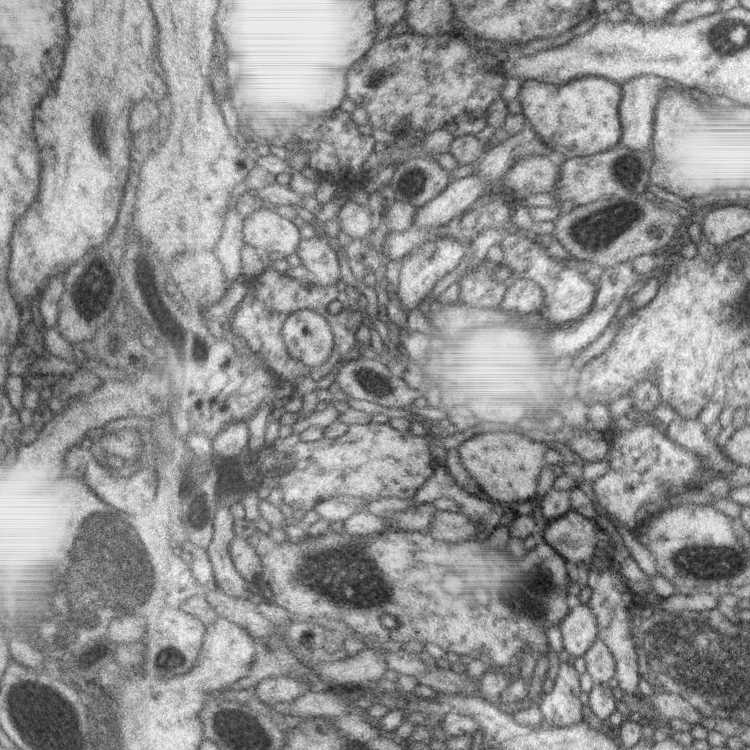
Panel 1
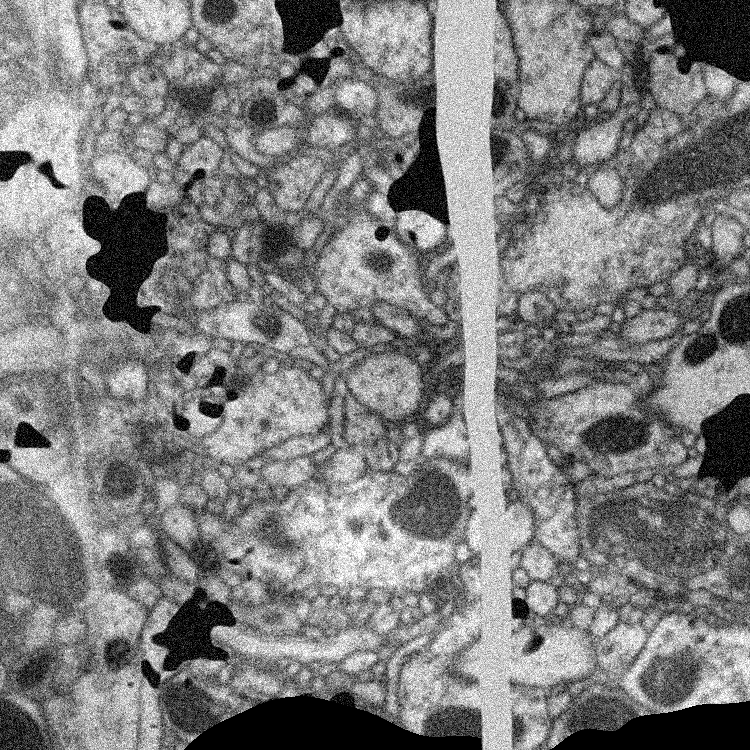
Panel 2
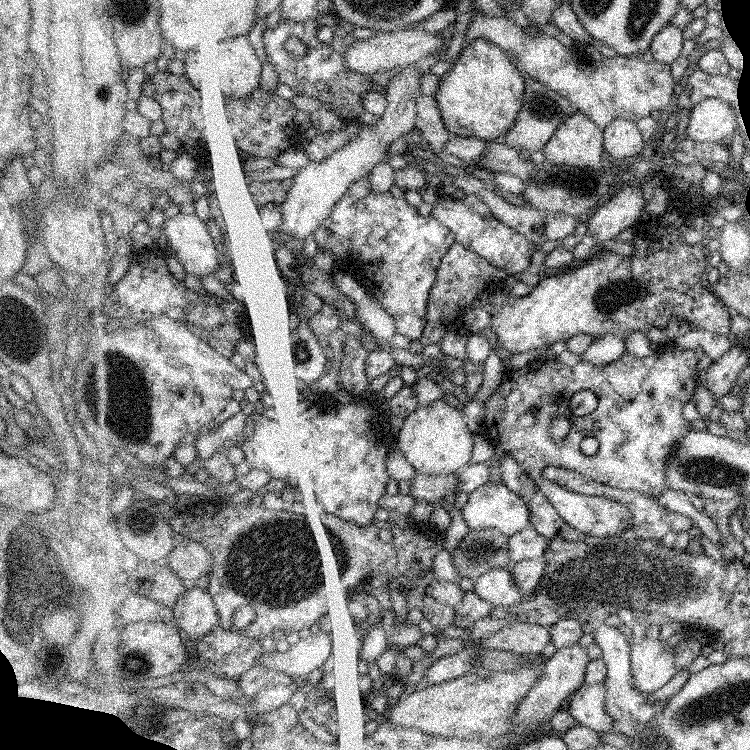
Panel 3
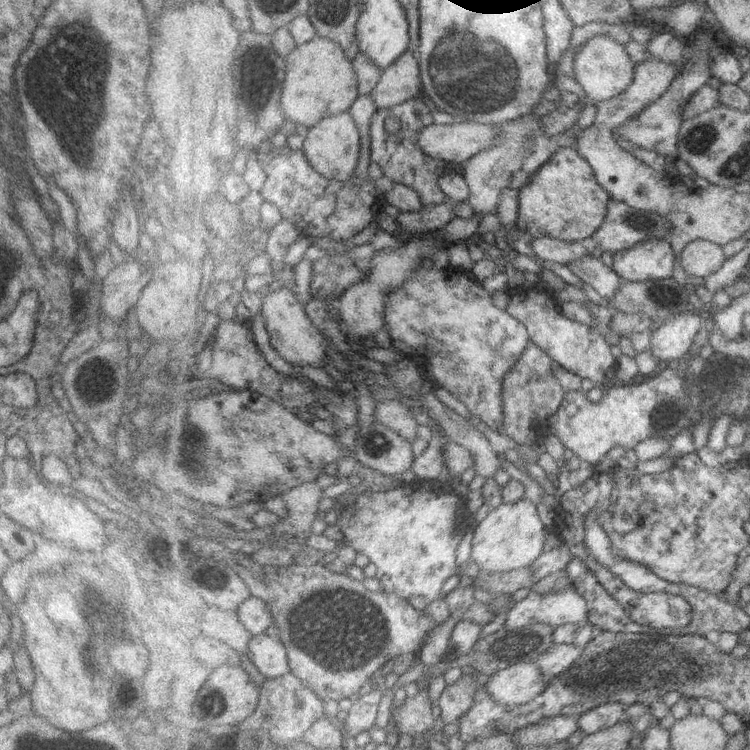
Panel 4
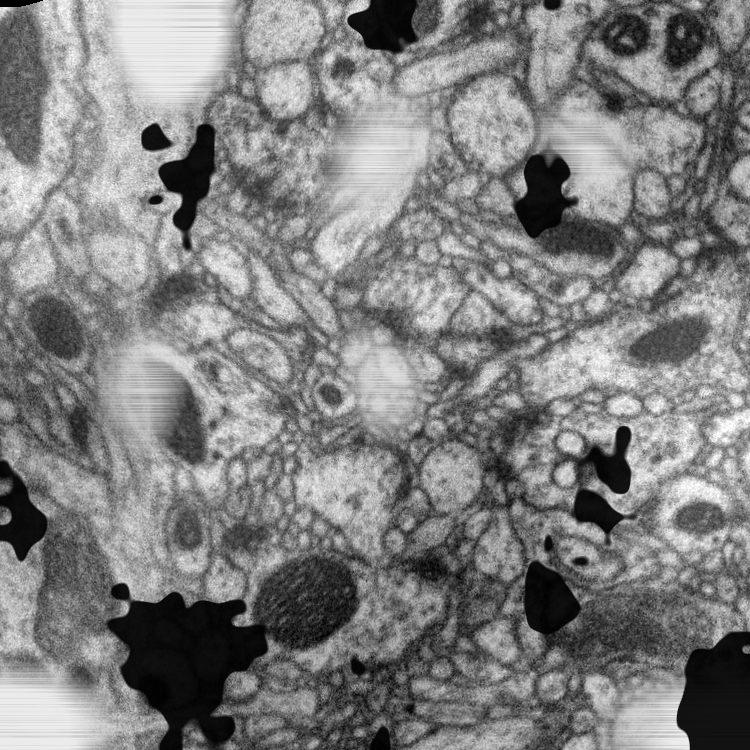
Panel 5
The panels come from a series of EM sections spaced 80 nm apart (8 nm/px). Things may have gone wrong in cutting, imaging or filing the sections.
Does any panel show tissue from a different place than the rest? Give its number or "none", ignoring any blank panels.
none

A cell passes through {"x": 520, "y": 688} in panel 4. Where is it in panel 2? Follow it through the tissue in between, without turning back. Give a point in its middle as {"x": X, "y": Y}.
{"x": 515, "y": 527}

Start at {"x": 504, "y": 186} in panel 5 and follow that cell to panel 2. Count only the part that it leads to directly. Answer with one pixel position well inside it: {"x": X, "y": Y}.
{"x": 358, "y": 100}

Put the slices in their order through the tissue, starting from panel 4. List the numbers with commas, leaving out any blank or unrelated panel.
4, 3, 5, 1, 2

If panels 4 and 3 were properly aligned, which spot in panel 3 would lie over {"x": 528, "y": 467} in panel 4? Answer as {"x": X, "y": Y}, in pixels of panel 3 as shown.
{"x": 445, "y": 370}

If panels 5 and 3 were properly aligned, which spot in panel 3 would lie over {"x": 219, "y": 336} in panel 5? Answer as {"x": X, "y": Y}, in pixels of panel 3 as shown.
{"x": 173, "y": 306}

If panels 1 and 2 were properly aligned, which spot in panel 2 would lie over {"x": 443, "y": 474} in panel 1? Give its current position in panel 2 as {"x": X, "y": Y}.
{"x": 344, "y": 411}

